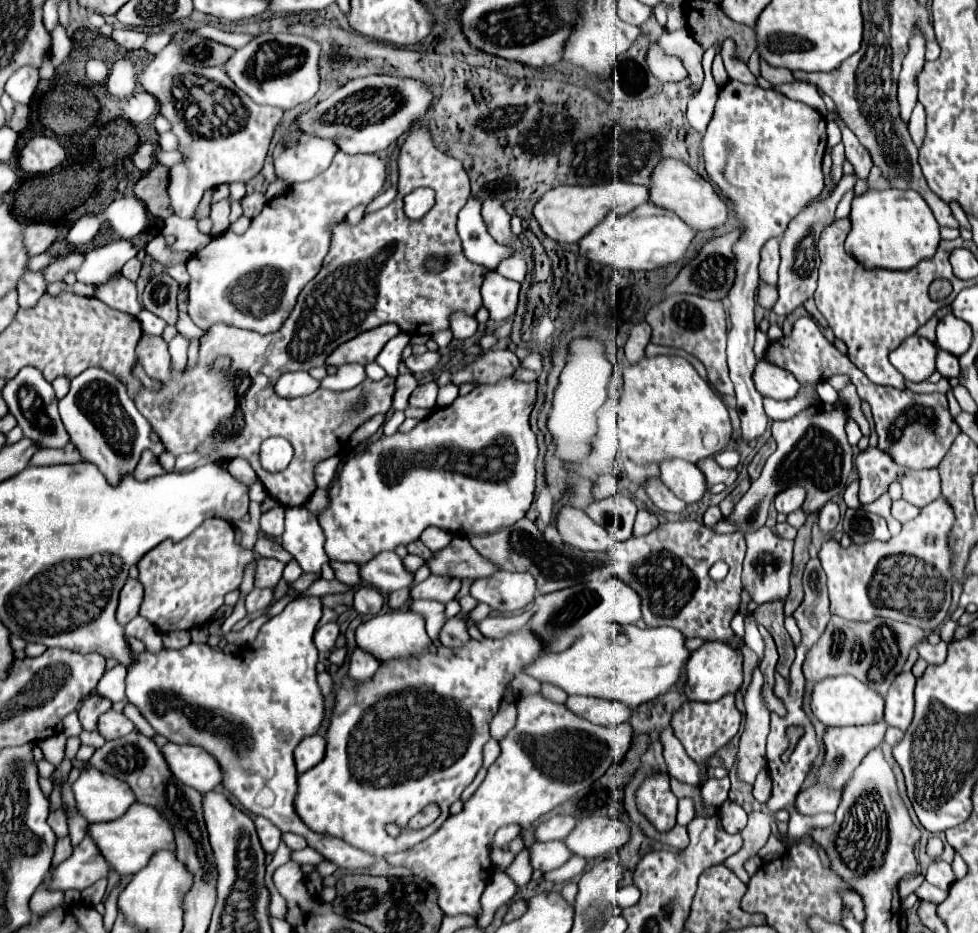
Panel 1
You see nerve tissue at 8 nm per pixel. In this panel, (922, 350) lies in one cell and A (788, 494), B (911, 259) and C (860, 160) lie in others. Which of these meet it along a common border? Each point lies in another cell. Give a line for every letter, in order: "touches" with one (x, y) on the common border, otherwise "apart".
A: apart
B: apart
C: apart

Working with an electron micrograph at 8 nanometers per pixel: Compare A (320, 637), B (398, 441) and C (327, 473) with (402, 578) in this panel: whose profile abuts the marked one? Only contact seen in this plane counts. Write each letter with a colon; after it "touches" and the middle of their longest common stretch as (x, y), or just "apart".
A: apart
B: touches (377, 555)
C: apart

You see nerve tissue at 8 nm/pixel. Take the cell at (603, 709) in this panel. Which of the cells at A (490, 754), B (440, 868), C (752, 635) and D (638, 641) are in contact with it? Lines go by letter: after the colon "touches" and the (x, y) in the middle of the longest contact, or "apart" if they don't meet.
A: apart
B: touches (590, 720)
C: apart
D: touches (603, 697)

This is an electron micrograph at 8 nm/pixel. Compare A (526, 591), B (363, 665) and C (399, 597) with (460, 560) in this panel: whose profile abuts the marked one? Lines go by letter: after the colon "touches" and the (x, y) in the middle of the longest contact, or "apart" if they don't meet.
A: touches (488, 576)
B: apart
C: apart

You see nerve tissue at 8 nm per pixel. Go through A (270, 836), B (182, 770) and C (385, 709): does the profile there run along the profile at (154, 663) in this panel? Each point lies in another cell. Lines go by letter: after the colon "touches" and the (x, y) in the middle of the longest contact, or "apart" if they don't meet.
A: touches (270, 821)
B: touches (206, 751)
C: touches (323, 833)

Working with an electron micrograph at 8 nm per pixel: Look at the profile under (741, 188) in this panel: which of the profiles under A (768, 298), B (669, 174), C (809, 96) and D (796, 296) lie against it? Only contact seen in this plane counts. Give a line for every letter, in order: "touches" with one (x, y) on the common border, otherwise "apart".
A: touches (755, 294)
B: touches (718, 190)
C: touches (799, 101)
D: touches (792, 219)

